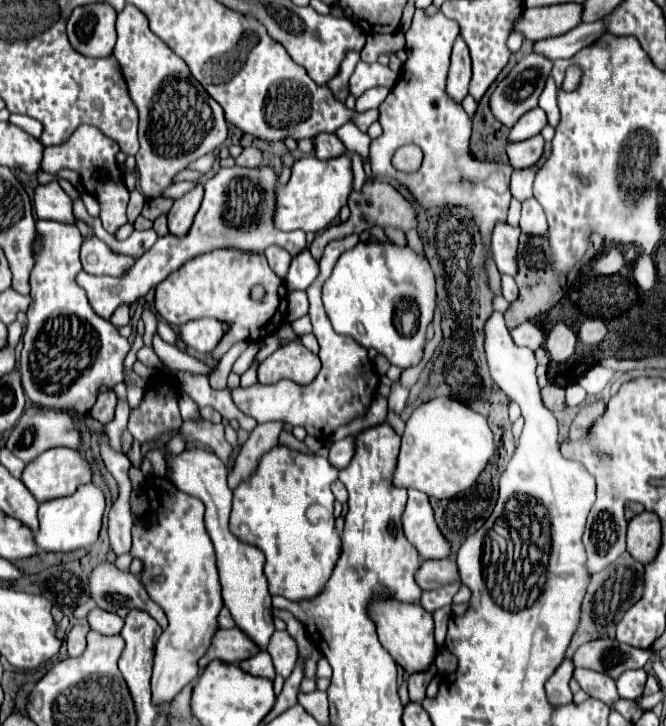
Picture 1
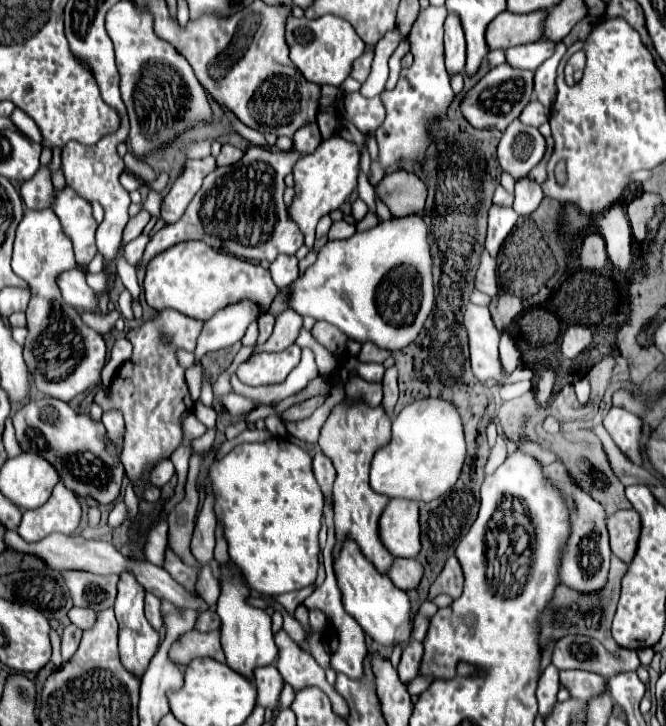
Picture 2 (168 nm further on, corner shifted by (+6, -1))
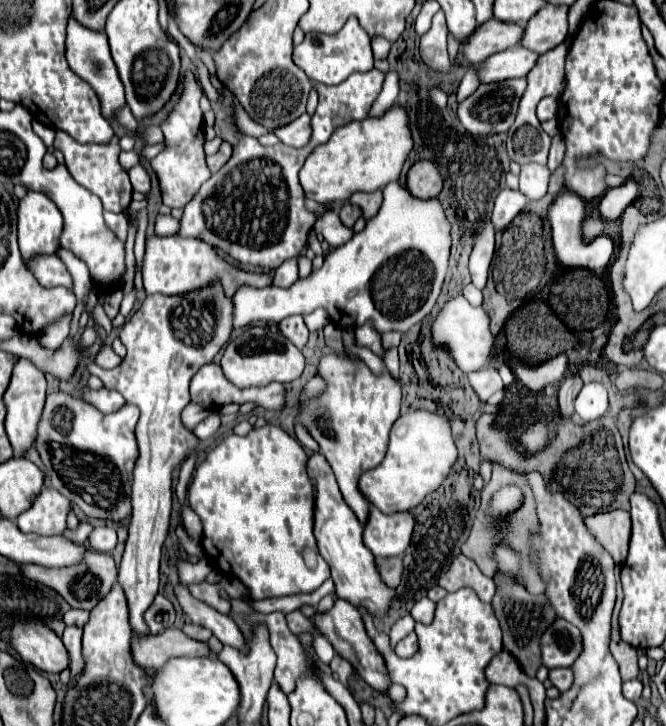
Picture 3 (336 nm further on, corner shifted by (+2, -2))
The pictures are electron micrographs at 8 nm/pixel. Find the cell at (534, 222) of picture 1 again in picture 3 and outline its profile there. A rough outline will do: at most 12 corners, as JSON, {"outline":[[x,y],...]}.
{"outline":[[524,164],[520,192],[540,200],[548,190],[548,166]]}

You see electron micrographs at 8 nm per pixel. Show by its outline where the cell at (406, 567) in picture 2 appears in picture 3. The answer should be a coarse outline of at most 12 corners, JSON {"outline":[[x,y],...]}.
{"outline":[[400,556],[376,558],[386,586],[396,588],[402,578]]}

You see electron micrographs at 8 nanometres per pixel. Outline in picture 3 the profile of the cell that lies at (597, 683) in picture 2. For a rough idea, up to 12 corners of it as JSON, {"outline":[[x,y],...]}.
{"outline":[[554,668],[548,678],[560,692],[574,680],[570,668]]}

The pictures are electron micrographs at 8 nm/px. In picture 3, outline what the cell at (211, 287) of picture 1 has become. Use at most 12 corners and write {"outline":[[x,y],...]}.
{"outline":[[148,236],[146,294],[186,294],[220,280],[226,296],[268,274],[230,266],[198,238]]}

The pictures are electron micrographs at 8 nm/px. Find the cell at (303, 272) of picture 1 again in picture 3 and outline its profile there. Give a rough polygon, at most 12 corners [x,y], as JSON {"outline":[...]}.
{"outline":[[296,258],[274,272],[272,286],[286,286],[298,280]]}

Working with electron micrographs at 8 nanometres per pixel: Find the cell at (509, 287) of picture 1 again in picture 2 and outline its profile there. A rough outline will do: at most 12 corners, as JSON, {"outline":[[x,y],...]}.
{"outline":[[484,251],[476,273],[476,289],[496,297],[498,267]]}

